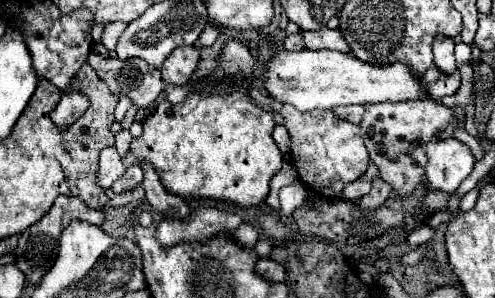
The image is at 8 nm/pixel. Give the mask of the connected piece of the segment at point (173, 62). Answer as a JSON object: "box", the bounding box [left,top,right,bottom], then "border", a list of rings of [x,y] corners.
{"box":[159,46,199,86],"border":[[[183,46],[183,48],[175,48],[175,52],[167,56],[167,60],[159,70],[165,82],[183,86],[193,74],[197,62],[199,62],[199,50],[195,46]]]}

